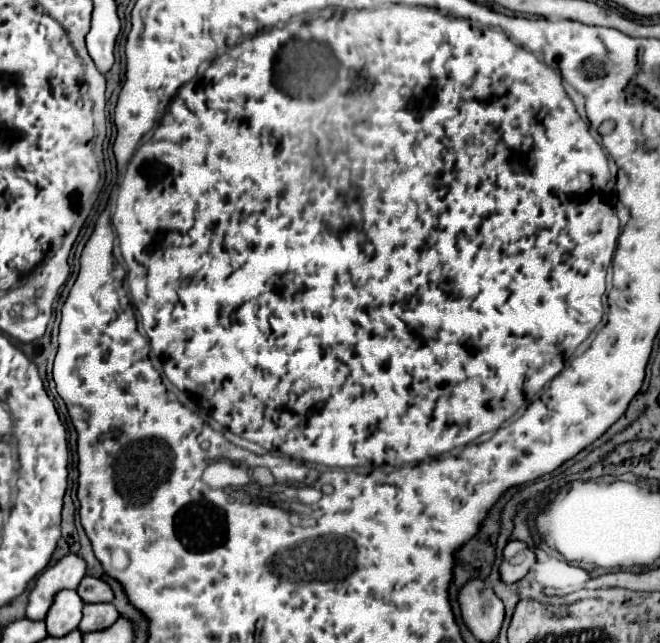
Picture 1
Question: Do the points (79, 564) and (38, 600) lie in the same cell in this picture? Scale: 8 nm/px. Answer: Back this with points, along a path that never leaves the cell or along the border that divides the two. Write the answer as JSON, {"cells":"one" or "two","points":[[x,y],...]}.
{"cells":"one","points":[[68,563],[39,590]]}

